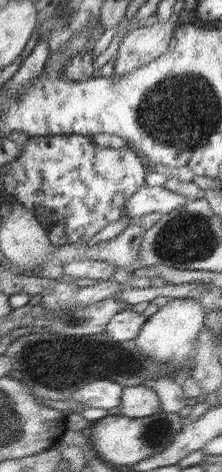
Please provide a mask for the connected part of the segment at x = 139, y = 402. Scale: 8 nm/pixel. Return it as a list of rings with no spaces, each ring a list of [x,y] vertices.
[[[148,386],[125,387],[121,396],[120,415],[146,417],[162,411],[158,394]]]

